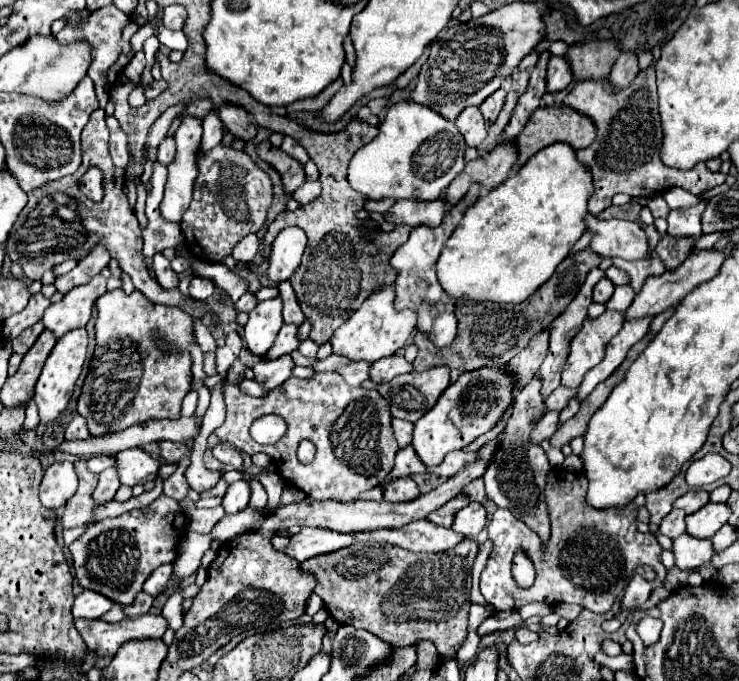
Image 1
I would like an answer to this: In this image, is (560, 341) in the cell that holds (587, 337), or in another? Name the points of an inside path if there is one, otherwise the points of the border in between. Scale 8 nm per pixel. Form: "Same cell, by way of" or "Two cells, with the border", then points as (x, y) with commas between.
Two cells, with the border (561, 385), (561, 373), (570, 351), (572, 338), (580, 331), (587, 317)

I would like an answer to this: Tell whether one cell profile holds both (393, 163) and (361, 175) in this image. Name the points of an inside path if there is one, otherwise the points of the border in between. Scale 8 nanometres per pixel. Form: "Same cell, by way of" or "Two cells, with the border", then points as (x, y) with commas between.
Same cell, by way of (377, 165)

